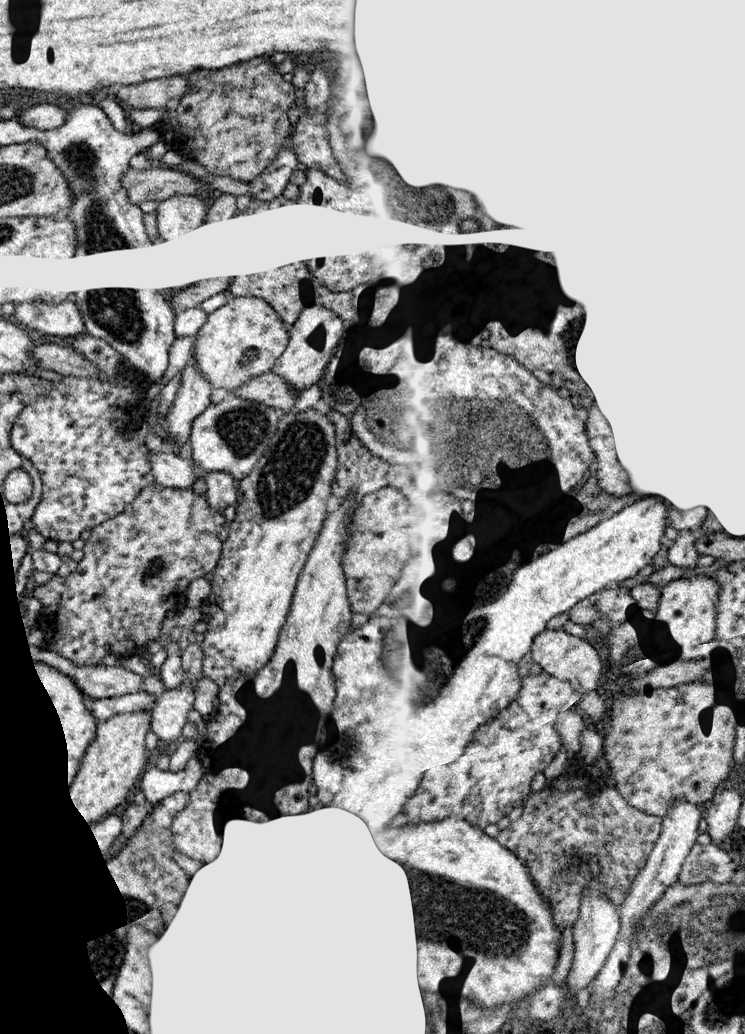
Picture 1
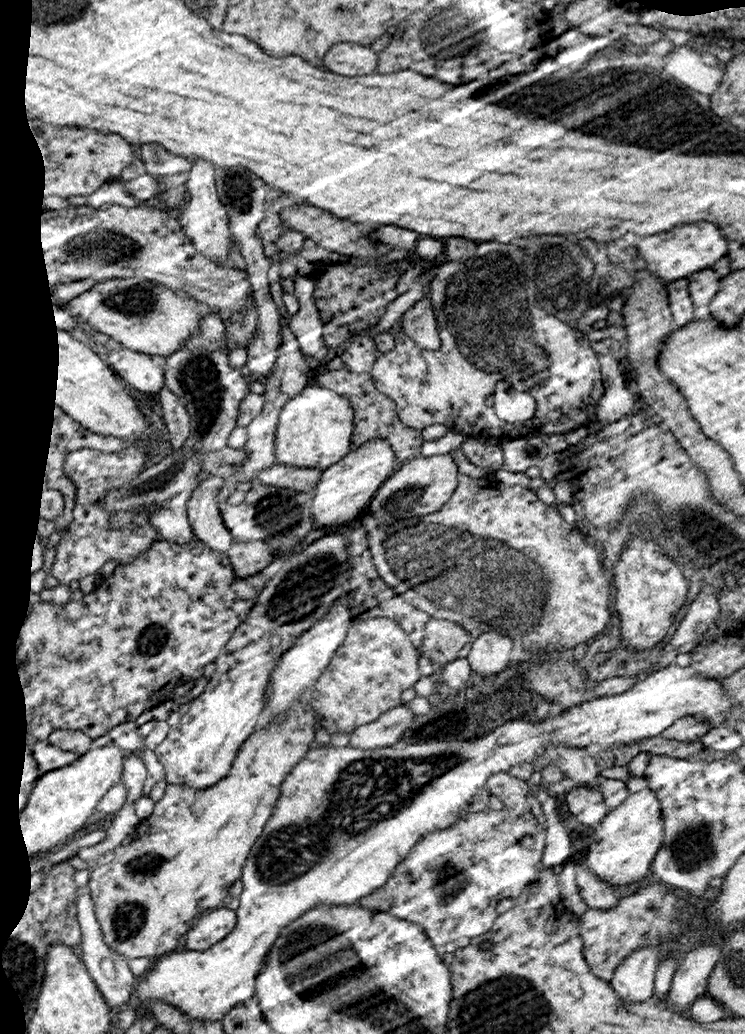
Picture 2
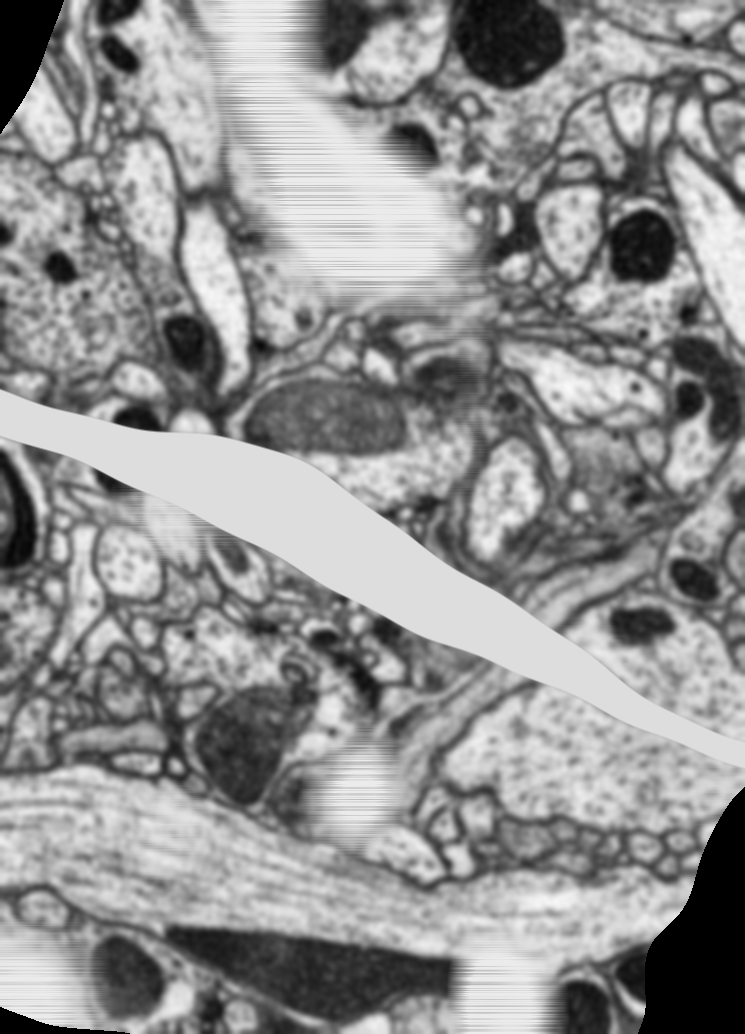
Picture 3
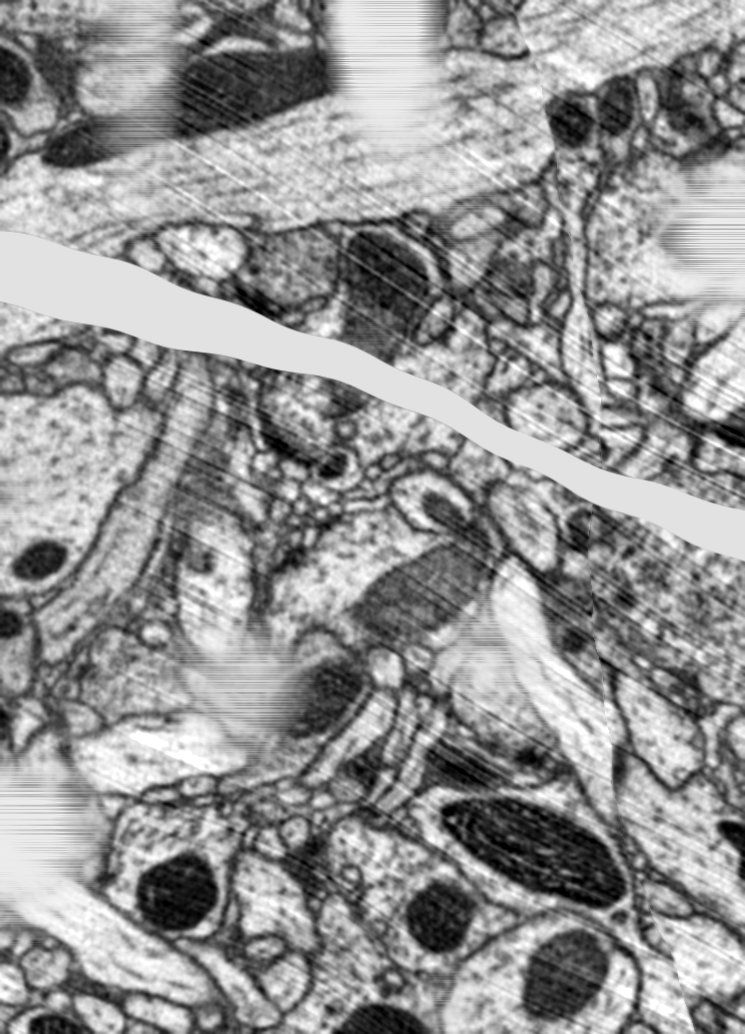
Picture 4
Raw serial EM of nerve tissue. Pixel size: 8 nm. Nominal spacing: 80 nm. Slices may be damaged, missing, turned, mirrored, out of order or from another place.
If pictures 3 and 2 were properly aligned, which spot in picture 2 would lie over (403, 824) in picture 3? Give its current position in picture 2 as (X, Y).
(665, 284)

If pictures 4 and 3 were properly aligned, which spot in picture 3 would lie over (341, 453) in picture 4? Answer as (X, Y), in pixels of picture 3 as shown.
(309, 654)

